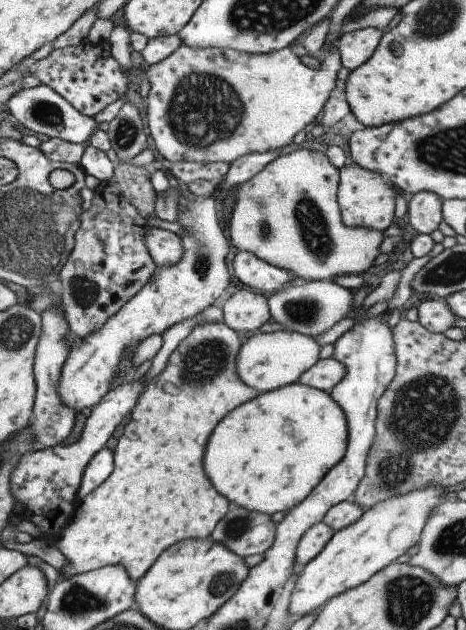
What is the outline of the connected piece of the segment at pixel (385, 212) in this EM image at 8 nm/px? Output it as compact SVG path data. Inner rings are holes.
M351 161L337 170L339 181L336 199L344 225L353 229L368 228L382 232L394 222L394 196L398 191L382 175L378 175L376 171L368 171Z

